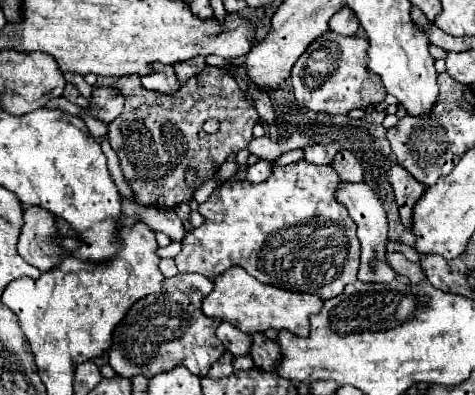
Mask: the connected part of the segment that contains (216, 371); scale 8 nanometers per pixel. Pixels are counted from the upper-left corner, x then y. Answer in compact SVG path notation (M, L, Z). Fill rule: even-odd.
M224 353L224 355L210 367L210 373L208 373L208 375L212 375L212 377L224 377L224 375L230 375L230 373L234 371L232 359L234 359L232 353Z

